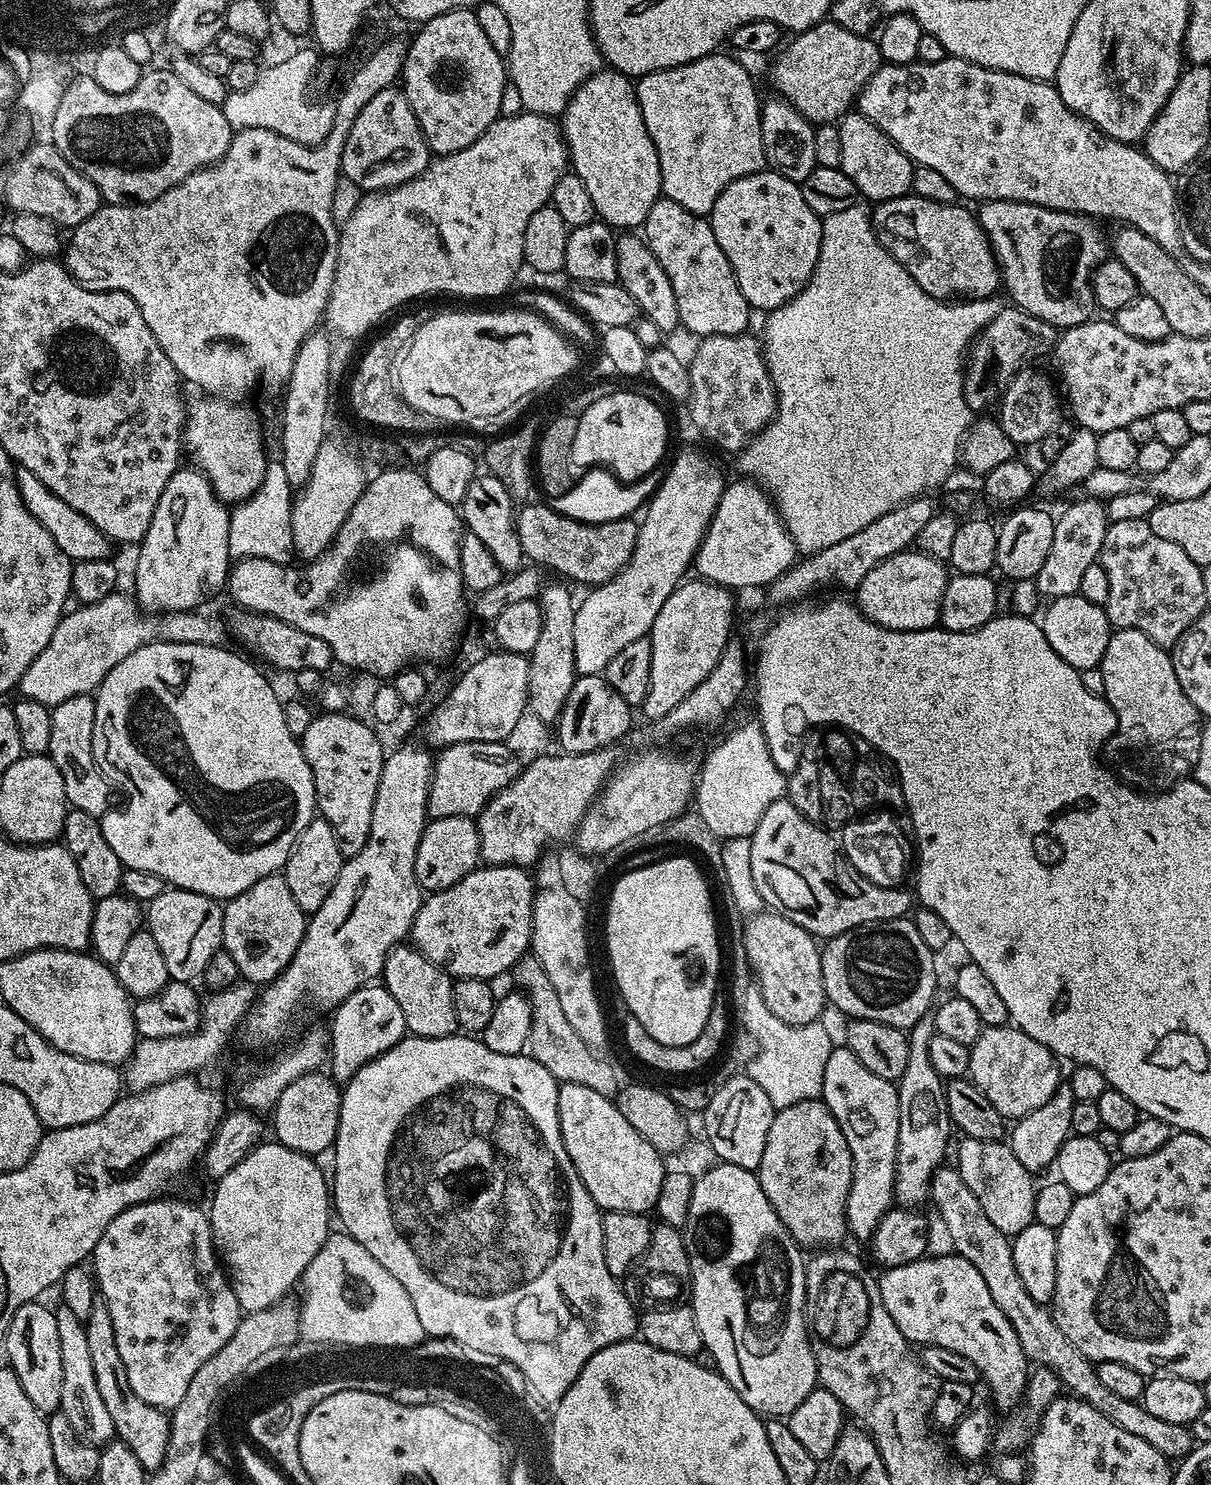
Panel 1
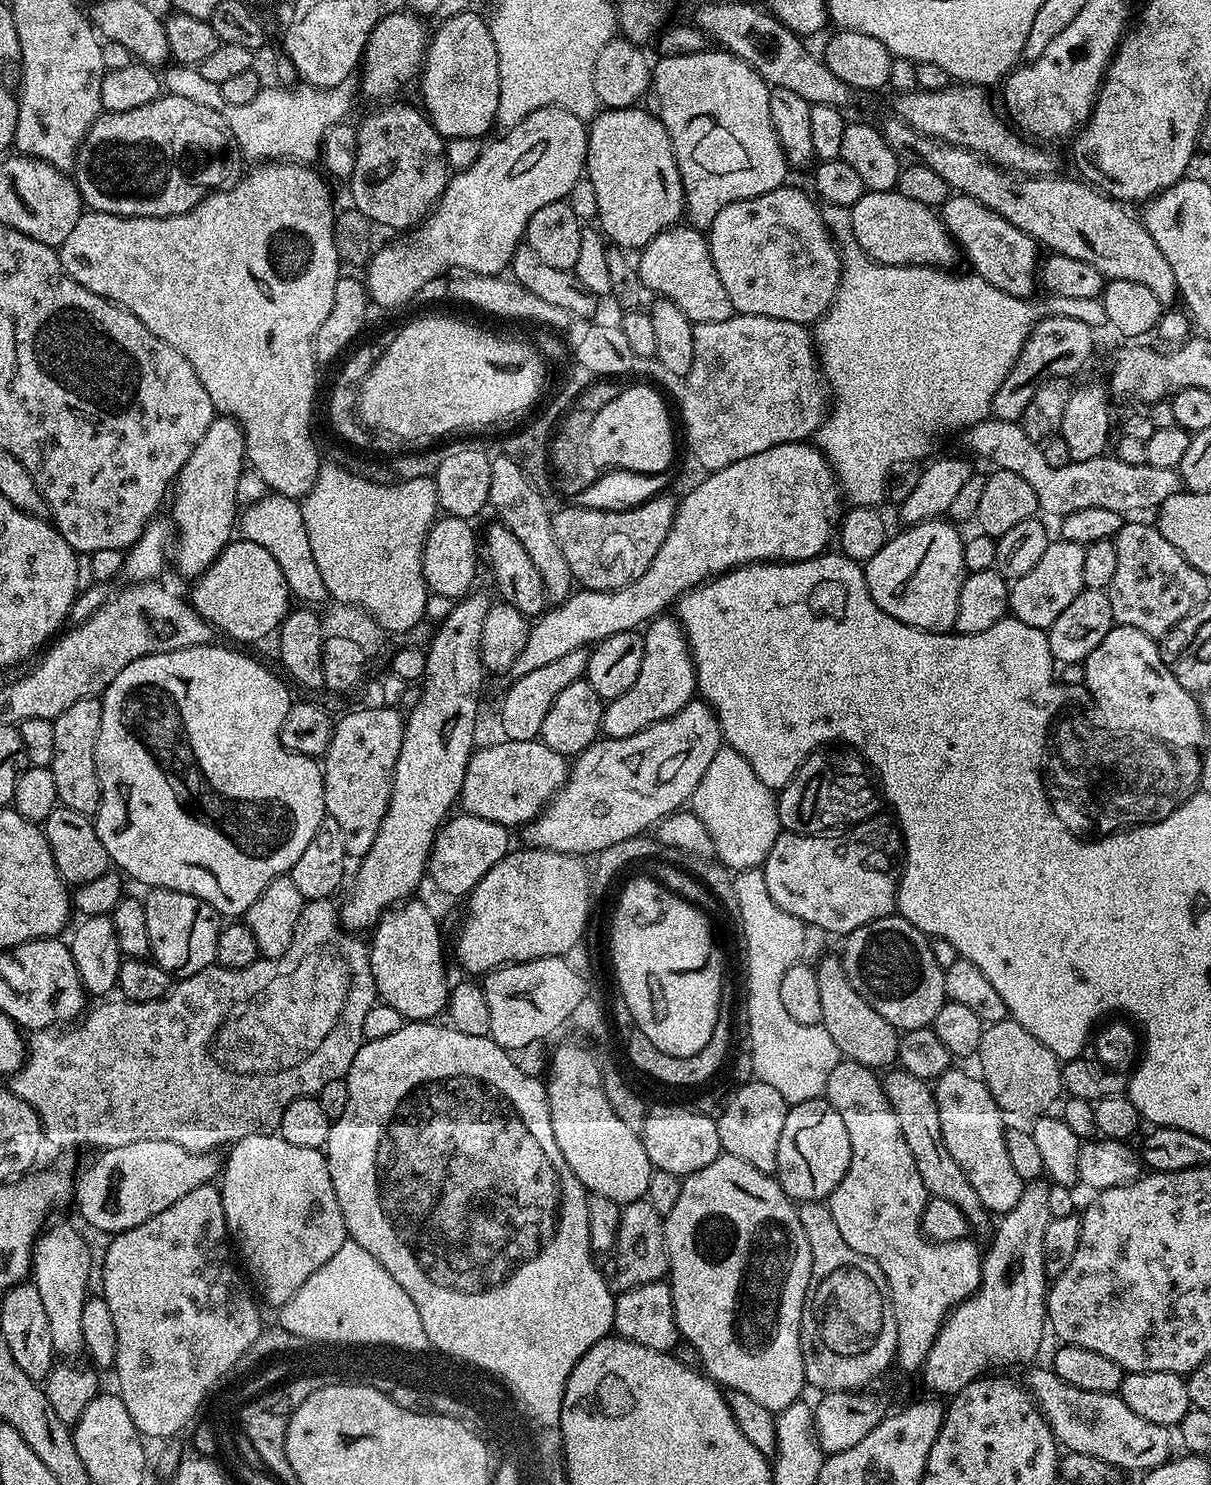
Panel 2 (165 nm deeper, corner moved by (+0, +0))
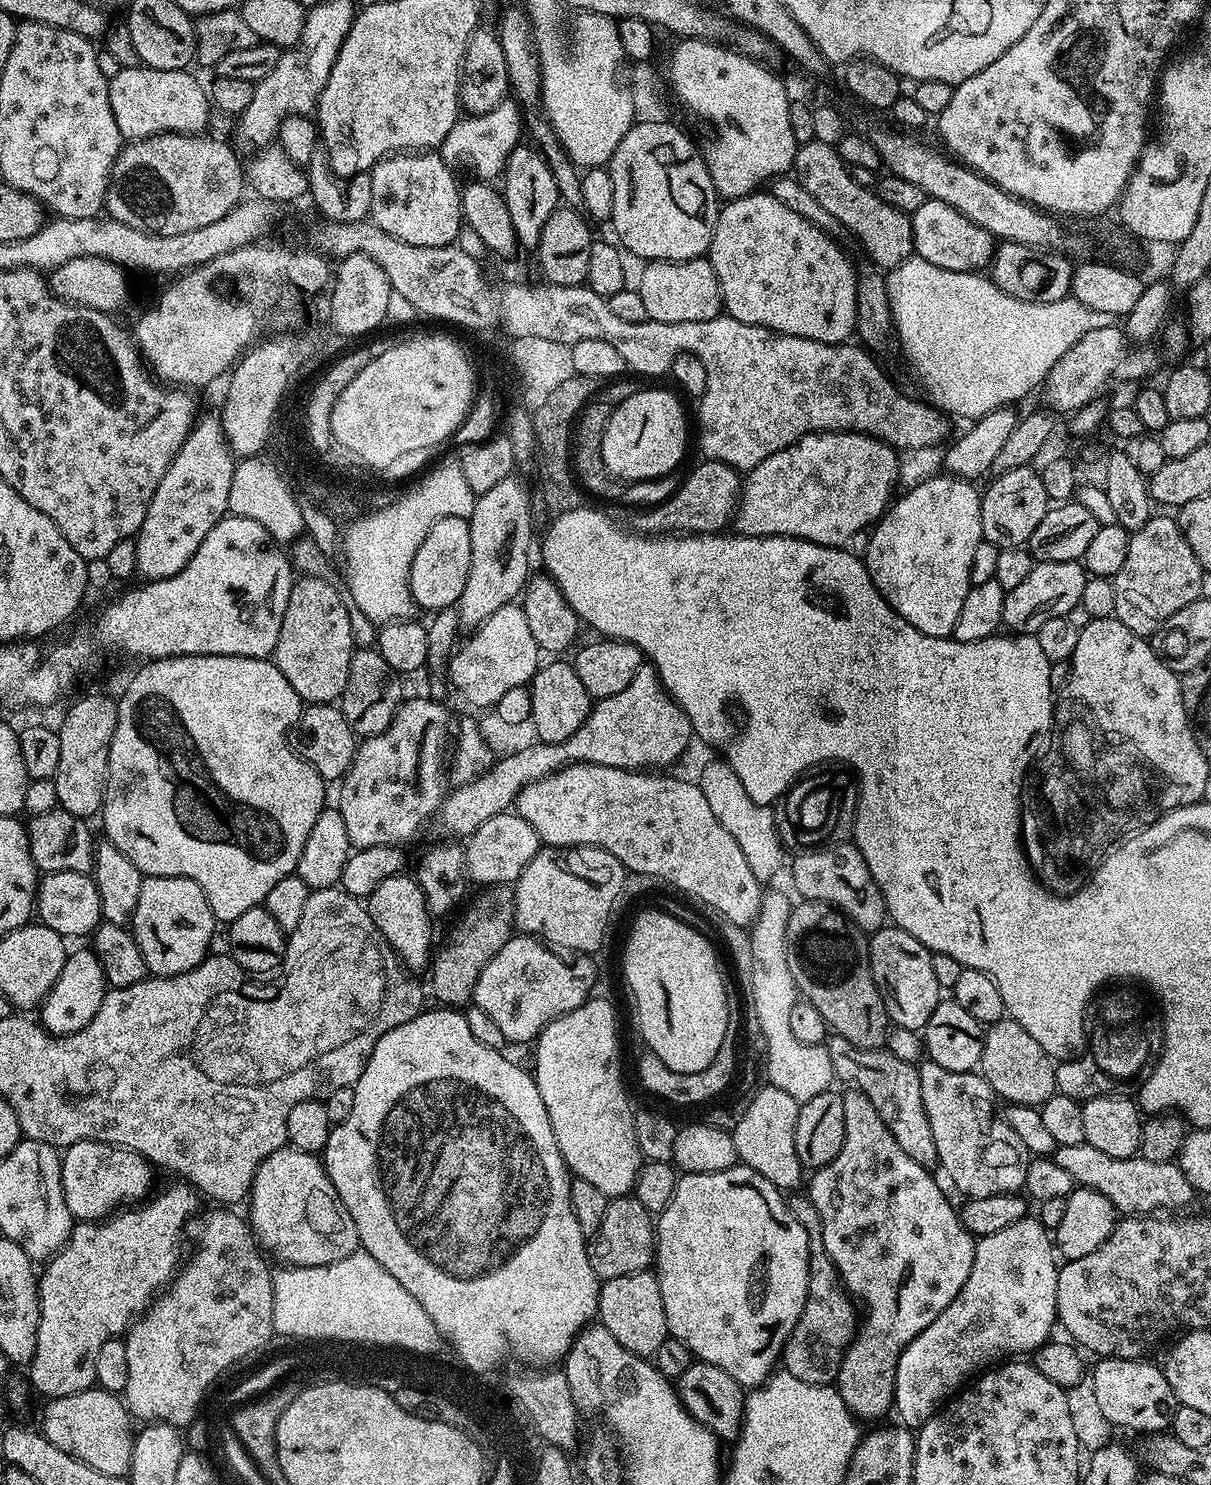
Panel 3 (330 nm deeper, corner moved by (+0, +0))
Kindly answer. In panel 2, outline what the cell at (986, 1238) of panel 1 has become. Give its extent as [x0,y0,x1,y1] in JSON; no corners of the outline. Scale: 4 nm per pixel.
[883,1070,990,1225]

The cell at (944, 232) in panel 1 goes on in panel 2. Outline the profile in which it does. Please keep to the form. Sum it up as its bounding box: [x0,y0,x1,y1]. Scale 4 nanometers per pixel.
[852,190,958,270]

